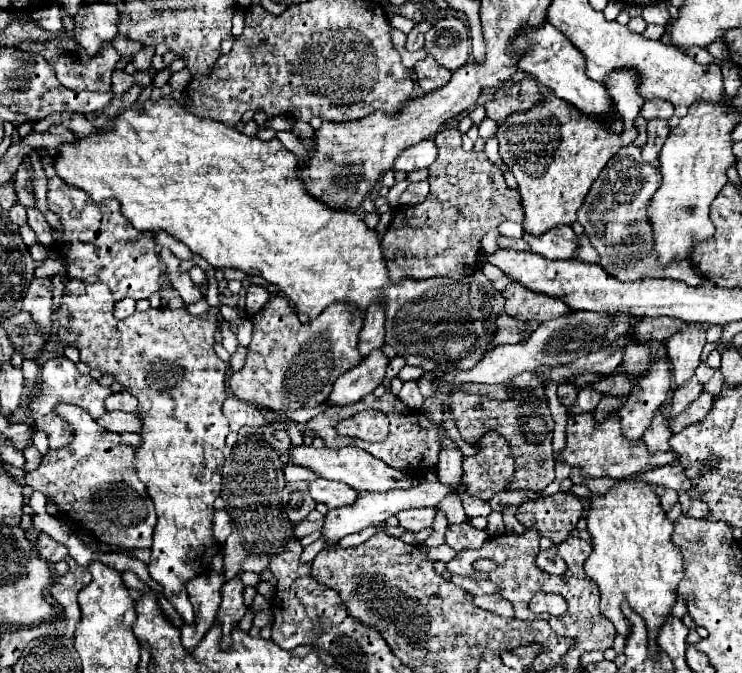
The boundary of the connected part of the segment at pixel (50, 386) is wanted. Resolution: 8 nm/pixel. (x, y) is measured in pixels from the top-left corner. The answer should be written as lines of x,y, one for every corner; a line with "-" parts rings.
65,356
59,358
51,358
43,364
41,368
41,388
39,394
33,398
33,402
29,404
31,408
31,416
33,416
33,430
43,430
49,438
49,448
61,448
67,446
71,440
71,430
69,426
53,412
57,402
69,402
69,404
77,404
83,410
87,410
93,418
99,418
101,412
105,414
105,406
103,400
111,394
111,388
99,386
97,380
93,380
87,374
81,374
75,364
71,360
67,360

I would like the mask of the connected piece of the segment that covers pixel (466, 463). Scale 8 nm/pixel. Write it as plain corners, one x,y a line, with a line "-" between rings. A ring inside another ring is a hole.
493,430
485,432
485,436
475,446
477,446
477,454
475,456
469,456
469,458
463,456
463,486
465,486
465,492
469,492
471,496
477,496
481,500
489,500
495,494
505,492
507,484
515,476
511,448
503,440
503,436
499,436

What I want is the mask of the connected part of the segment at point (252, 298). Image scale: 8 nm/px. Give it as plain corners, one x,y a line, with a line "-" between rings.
251,284
247,288
247,296
245,296
245,310
249,316
253,316
255,312
259,312
261,308
265,308
265,304
275,298
275,296
283,296
281,292
279,294
271,294
267,288
263,286
257,286
257,284

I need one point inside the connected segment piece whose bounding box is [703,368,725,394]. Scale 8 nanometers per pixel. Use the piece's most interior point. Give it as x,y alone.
714,385

